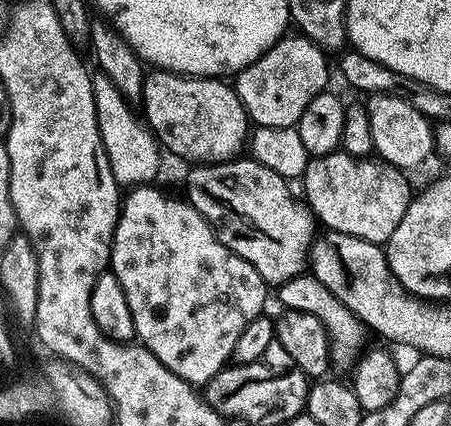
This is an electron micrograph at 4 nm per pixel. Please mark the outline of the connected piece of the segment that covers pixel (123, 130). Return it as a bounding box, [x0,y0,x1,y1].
[92,73,161,186]

